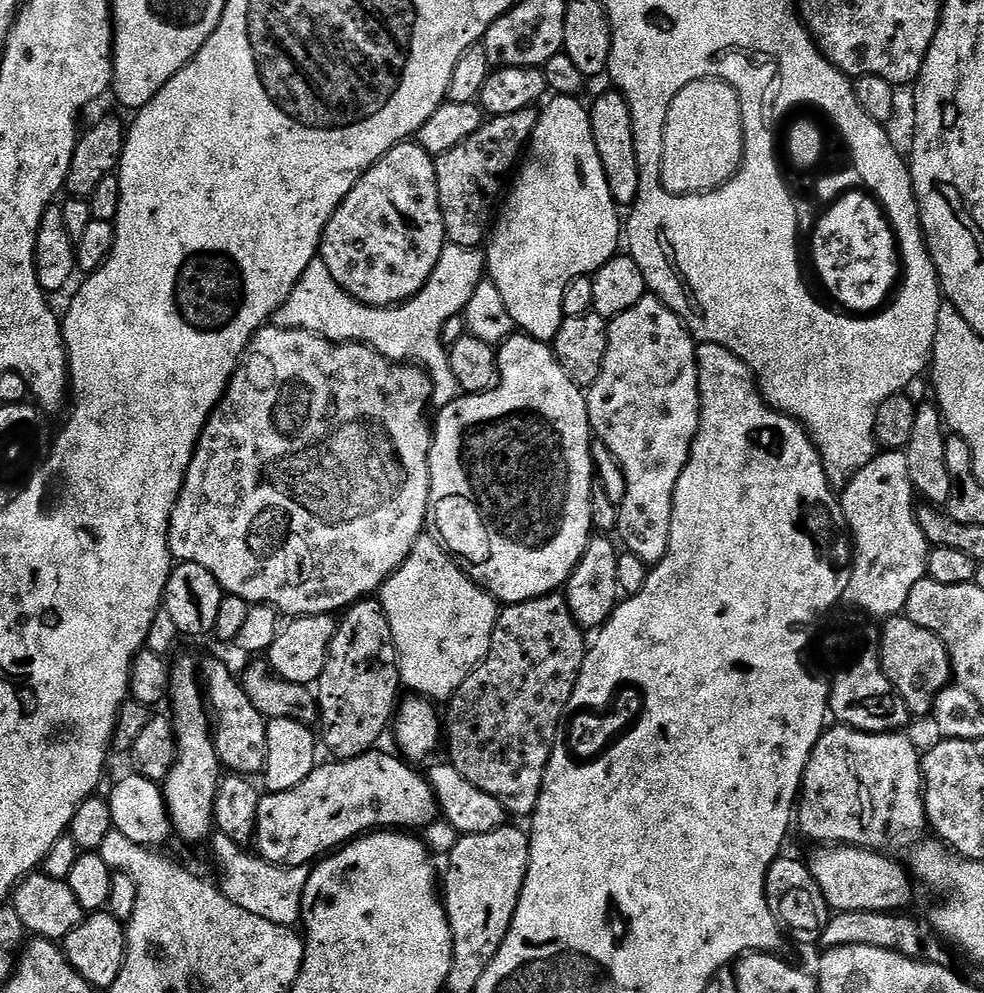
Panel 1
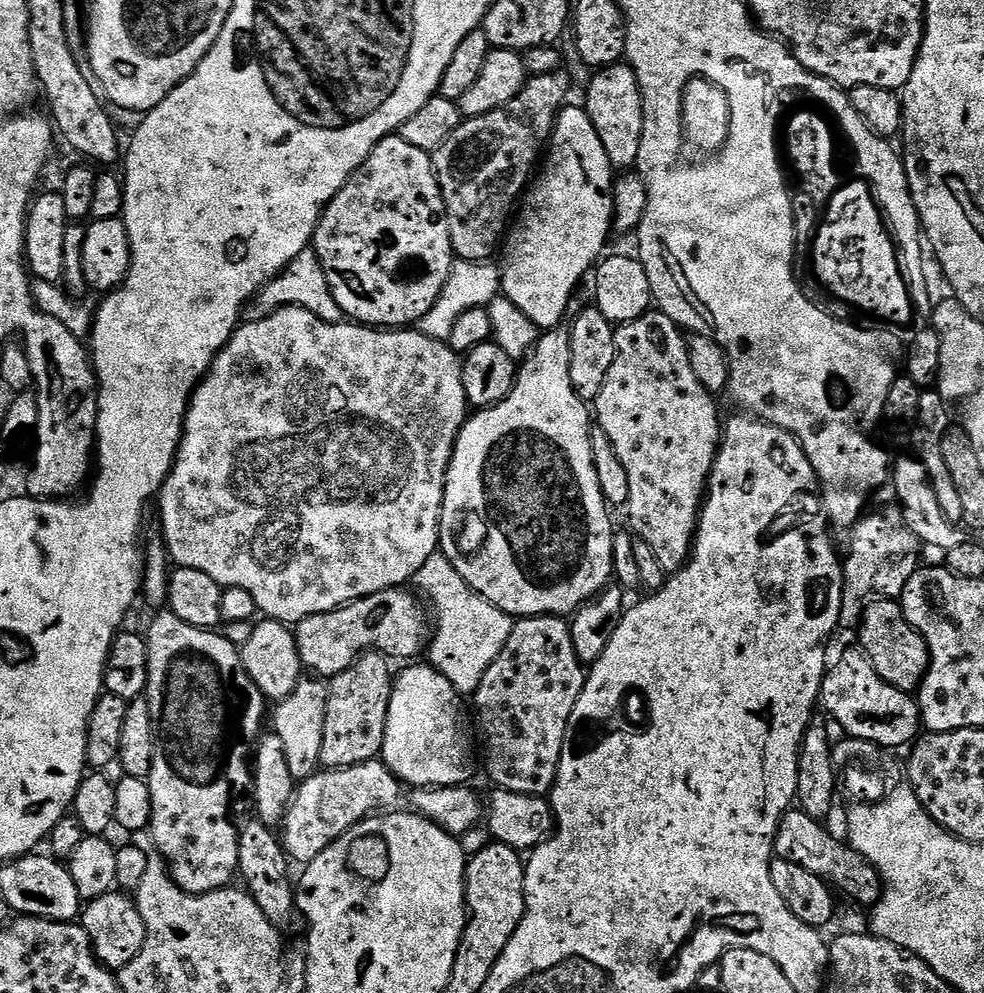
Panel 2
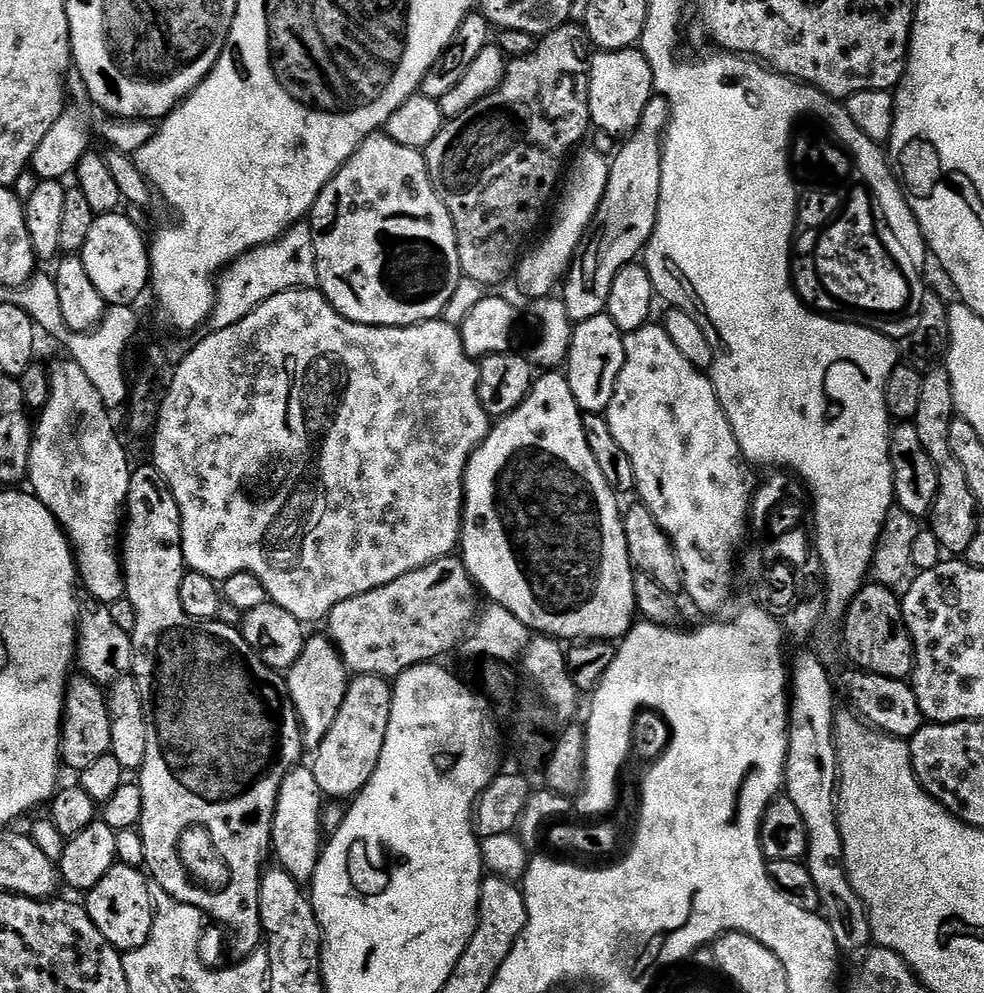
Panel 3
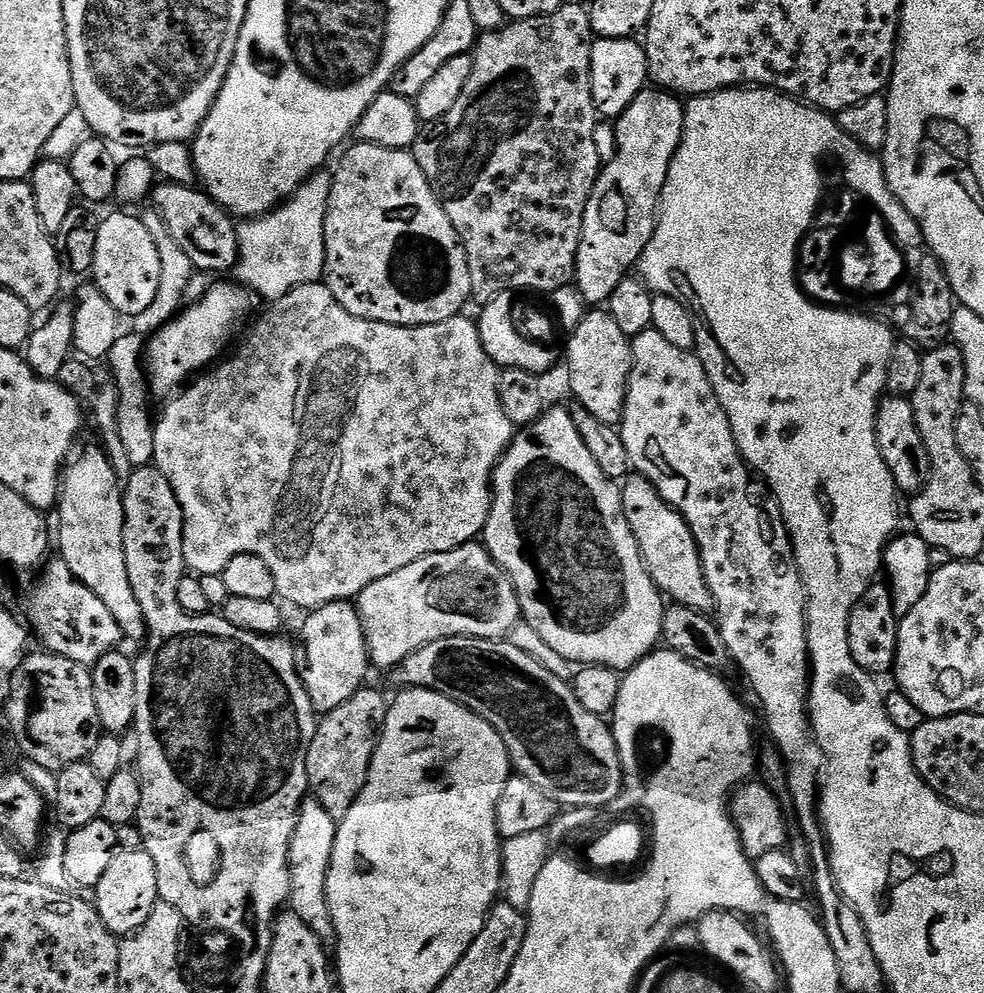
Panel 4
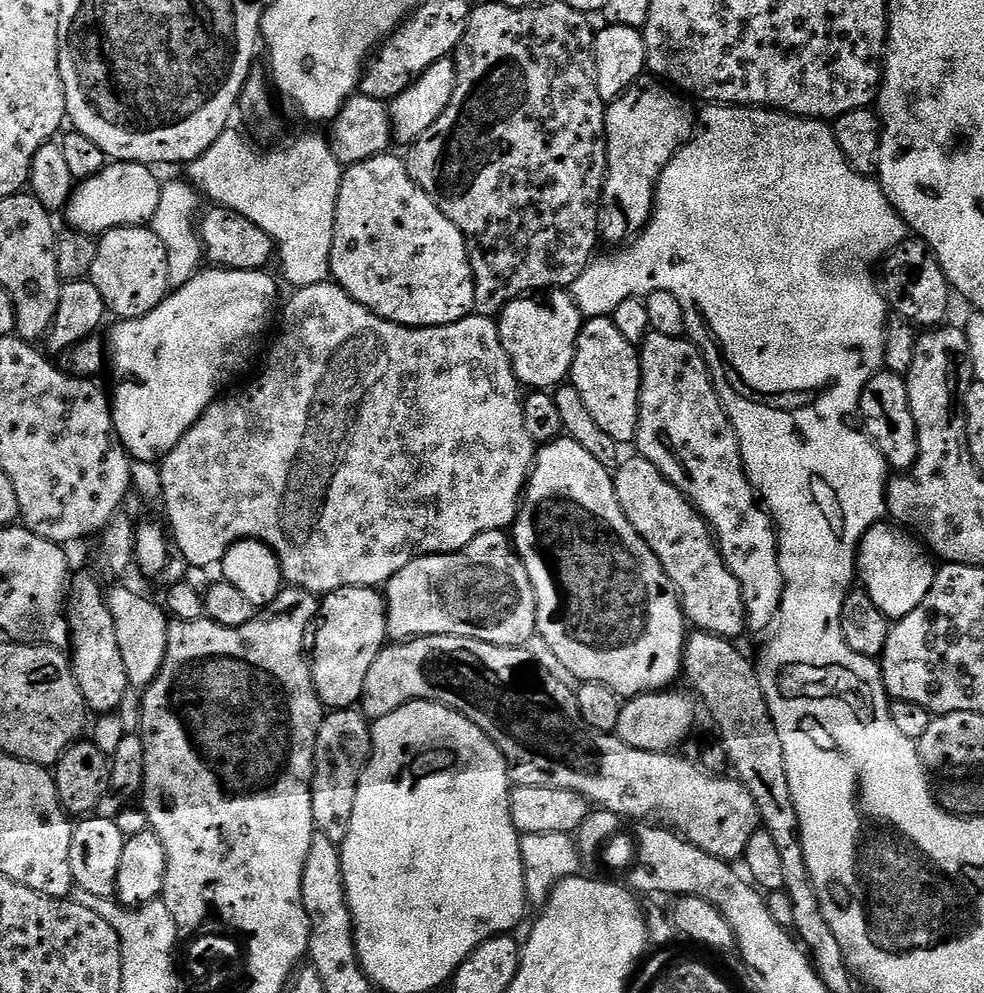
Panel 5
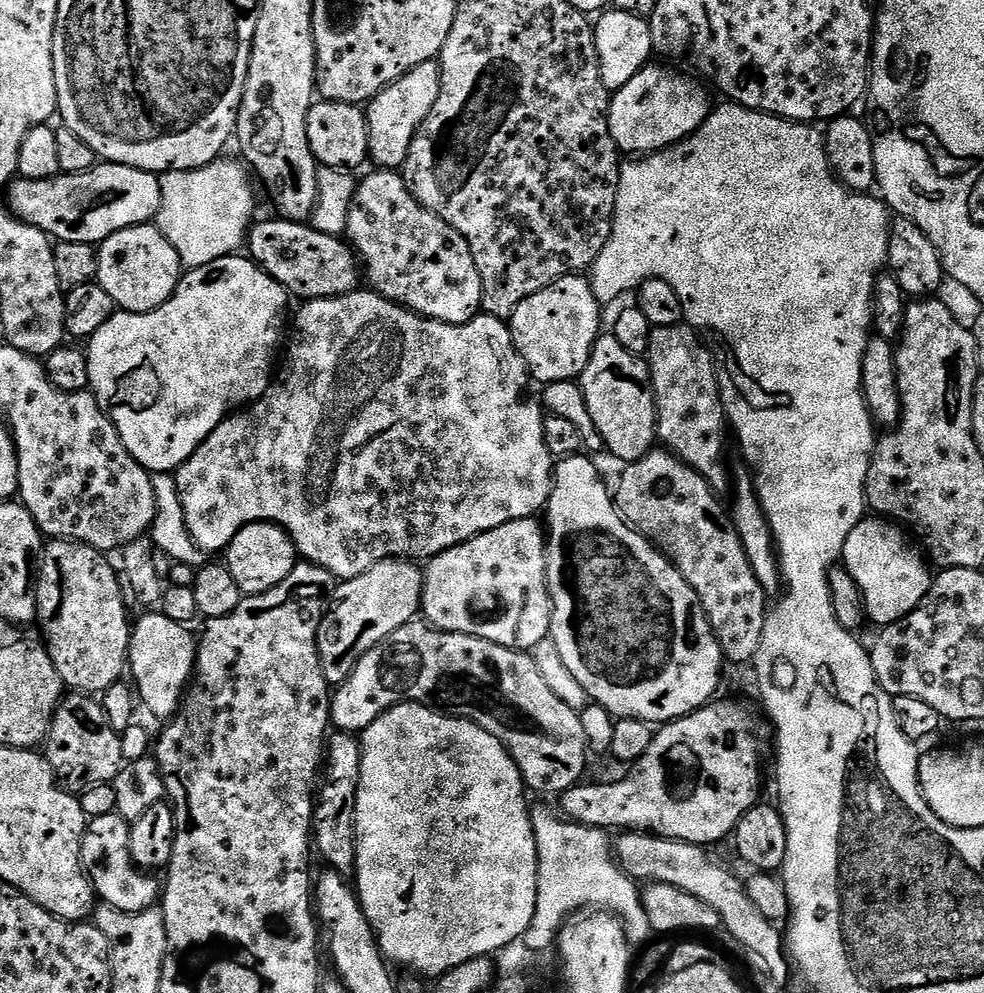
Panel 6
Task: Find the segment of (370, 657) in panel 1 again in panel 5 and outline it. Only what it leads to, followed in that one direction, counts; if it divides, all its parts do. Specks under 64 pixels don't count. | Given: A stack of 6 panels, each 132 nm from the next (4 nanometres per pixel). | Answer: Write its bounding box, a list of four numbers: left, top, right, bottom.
[312,707,372,844]

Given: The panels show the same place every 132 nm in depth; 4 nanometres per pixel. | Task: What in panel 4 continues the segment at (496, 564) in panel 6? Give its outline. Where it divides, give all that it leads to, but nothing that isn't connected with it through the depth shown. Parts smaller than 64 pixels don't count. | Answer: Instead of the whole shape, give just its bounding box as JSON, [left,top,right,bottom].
[354,542,521,670]

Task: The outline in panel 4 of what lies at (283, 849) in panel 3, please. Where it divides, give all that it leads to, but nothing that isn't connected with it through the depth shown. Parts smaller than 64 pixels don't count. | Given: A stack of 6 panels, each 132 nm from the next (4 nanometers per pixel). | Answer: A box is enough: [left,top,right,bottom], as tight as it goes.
[287,798,338,942]

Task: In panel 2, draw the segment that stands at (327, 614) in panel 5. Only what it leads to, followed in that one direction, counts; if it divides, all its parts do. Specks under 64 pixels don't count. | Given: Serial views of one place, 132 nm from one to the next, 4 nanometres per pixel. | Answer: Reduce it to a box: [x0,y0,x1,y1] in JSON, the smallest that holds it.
[270,678,328,782]

